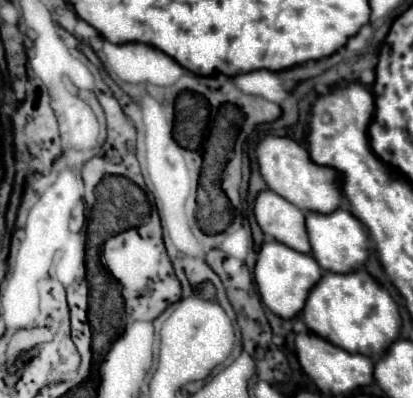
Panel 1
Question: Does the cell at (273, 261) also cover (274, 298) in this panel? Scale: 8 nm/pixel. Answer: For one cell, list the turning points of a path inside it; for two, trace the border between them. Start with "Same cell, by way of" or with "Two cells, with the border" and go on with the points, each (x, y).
Same cell, by way of (274, 280)

